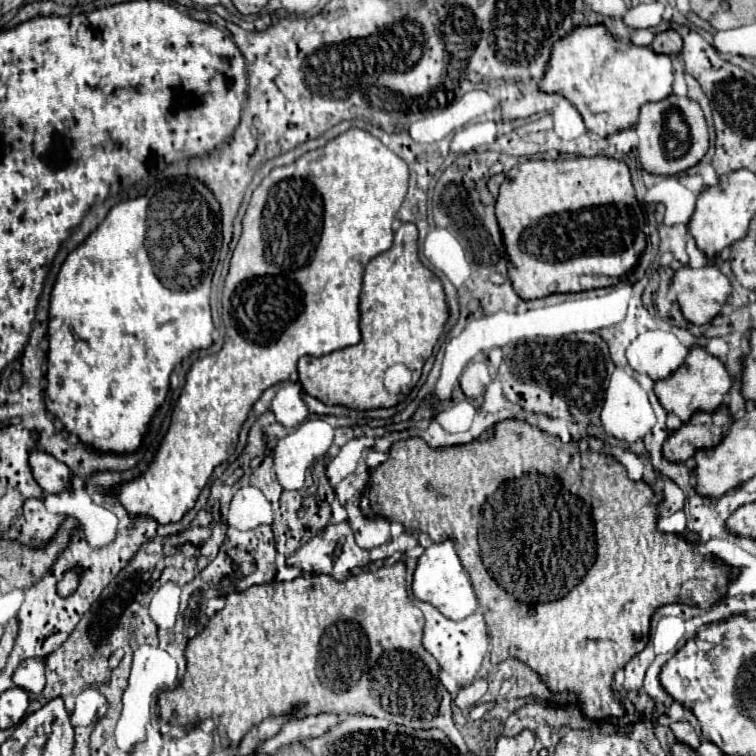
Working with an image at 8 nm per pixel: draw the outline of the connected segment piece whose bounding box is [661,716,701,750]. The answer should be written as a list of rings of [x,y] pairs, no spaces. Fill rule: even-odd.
[[[661,716],[661,722],[663,722],[663,724],[667,724],[667,726],[673,730],[675,738],[677,738],[681,744],[687,744],[687,746],[689,746],[689,748],[693,748],[693,750],[697,750],[697,748],[699,748],[701,740],[699,740],[699,736],[695,734],[695,730],[691,728],[691,724],[689,724],[689,722],[671,722],[671,720],[669,720],[669,716]]]

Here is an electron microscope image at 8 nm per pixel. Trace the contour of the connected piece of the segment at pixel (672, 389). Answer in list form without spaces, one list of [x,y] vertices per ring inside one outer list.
[[[699,346],[689,350],[689,356],[685,358],[683,366],[675,374],[671,374],[671,378],[655,382],[655,394],[661,406],[667,412],[679,416],[681,422],[689,422],[693,412],[715,412],[721,406],[723,396],[729,392],[729,388],[731,388],[731,378],[723,362]]]

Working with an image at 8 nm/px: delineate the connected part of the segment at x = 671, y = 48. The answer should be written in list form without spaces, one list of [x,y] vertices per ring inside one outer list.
[[[667,30],[667,32],[657,34],[657,36],[653,38],[653,44],[651,44],[653,52],[657,52],[657,54],[667,54],[667,56],[679,54],[679,52],[681,52],[681,46],[683,46],[683,40],[681,40],[681,36],[679,36],[675,30]]]

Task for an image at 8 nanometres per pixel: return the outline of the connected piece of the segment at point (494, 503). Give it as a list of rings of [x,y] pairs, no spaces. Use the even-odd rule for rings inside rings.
[[[507,420],[507,422],[501,422],[501,424],[499,424],[499,426],[493,426],[493,428],[491,428],[491,430],[487,430],[487,432],[485,432],[485,434],[483,434],[483,436],[481,436],[481,438],[479,438],[479,440],[475,440],[475,442],[471,442],[471,444],[463,444],[463,446],[451,446],[451,448],[439,448],[439,450],[431,450],[431,446],[427,446],[427,444],[425,444],[425,442],[423,442],[423,440],[421,440],[421,438],[409,438],[409,440],[403,440],[403,442],[397,442],[397,444],[393,444],[393,446],[391,446],[391,452],[389,452],[389,458],[387,458],[387,462],[383,462],[383,464],[379,464],[379,466],[377,466],[377,468],[375,468],[375,470],[373,470],[373,472],[371,472],[371,480],[369,480],[369,488],[367,488],[367,492],[365,492],[365,496],[367,496],[367,498],[369,498],[369,502],[371,502],[371,508],[373,508],[373,510],[375,510],[375,512],[377,512],[377,514],[381,514],[381,516],[383,516],[383,518],[387,518],[387,520],[391,520],[391,522],[393,522],[393,520],[395,520],[395,522],[401,522],[401,524],[403,524],[403,526],[405,526],[405,528],[407,528],[407,530],[421,530],[421,532],[425,532],[425,534],[427,534],[427,536],[429,536],[429,538],[431,538],[431,540],[433,540],[433,542],[443,542],[443,540],[447,540],[447,538],[451,538],[451,540],[453,540],[453,542],[455,542],[455,548],[457,548],[457,554],[459,554],[459,558],[461,558],[461,562],[463,562],[463,568],[465,568],[465,570],[467,570],[467,574],[469,574],[469,578],[471,578],[471,584],[473,584],[473,590],[475,590],[475,594],[477,594],[477,600],[479,600],[479,602],[485,602],[485,606],[487,606],[487,610],[485,610],[485,622],[487,622],[487,628],[489,628],[489,636],[491,636],[491,646],[493,646],[493,650],[491,650],[491,662],[493,662],[493,664],[499,664],[499,662],[503,662],[503,660],[507,660],[507,658],[517,658],[517,660],[521,660],[521,662],[523,662],[523,664],[527,664],[527,666],[529,666],[529,668],[533,668],[533,670],[535,670],[535,672],[537,672],[537,676],[539,676],[539,678],[541,678],[541,682],[545,682],[545,684],[547,684],[547,688],[549,688],[549,690],[553,690],[553,692],[569,692],[569,694],[575,694],[575,696],[577,696],[577,700],[579,700],[579,708],[581,708],[581,712],[583,712],[583,714],[585,714],[585,718],[589,718],[589,720],[601,720],[601,718],[607,718],[607,716],[623,716],[623,714],[625,714],[625,712],[623,712],[623,708],[621,708],[621,704],[619,704],[619,702],[617,702],[617,698],[615,698],[615,696],[613,696],[613,690],[611,690],[611,684],[613,684],[613,674],[615,674],[615,670],[617,670],[617,668],[623,668],[623,666],[625,666],[625,664],[627,664],[627,662],[629,662],[629,660],[631,660],[631,658],[633,658],[633,656],[635,656],[635,654],[639,654],[639,652],[641,652],[641,650],[643,650],[643,648],[645,648],[645,646],[647,646],[647,642],[649,642],[649,620],[651,620],[651,616],[653,616],[653,612],[655,612],[655,610],[657,610],[657,608],[659,608],[659,606],[663,606],[663,604],[671,604],[671,602],[677,602],[677,600],[679,600],[679,594],[681,594],[681,584],[683,584],[683,582],[687,582],[687,580],[691,580],[691,578],[703,578],[703,580],[705,580],[705,578],[711,578],[711,576],[715,576],[715,584],[717,584],[717,588],[719,588],[719,586],[727,586],[727,582],[729,582],[729,580],[731,580],[731,576],[729,576],[729,570],[727,570],[727,568],[723,568],[723,566],[719,566],[719,564],[715,564],[715,562],[711,562],[711,560],[707,560],[707,558],[705,558],[705,556],[703,556],[703,554],[699,554],[699,552],[697,552],[697,546],[695,546],[695,544],[691,544],[691,542],[687,542],[687,540],[685,540],[685,538],[681,538],[681,536],[675,536],[675,534],[661,534],[661,532],[657,532],[657,528],[655,528],[655,524],[657,524],[657,506],[653,506],[653,504],[651,504],[651,498],[653,498],[653,490],[651,490],[651,488],[649,488],[649,486],[647,486],[647,484],[645,484],[645,482],[633,482],[633,480],[629,480],[629,478],[627,478],[627,472],[625,472],[625,468],[623,468],[623,466],[621,466],[621,464],[619,464],[619,462],[617,462],[617,460],[613,460],[613,457],[611,457],[611,456],[608,456],[608,455],[607,455],[607,454],[595,454],[595,452],[591,452],[591,450],[587,450],[587,452],[583,452],[583,453],[581,453],[581,452],[580,452],[580,451],[579,451],[579,449],[578,449],[578,444],[577,444],[577,442],[576,442],[576,448],[575,448],[575,442],[574,442],[574,441],[570,441],[570,442],[569,442],[569,443],[563,443],[563,442],[562,442],[562,441],[561,441],[561,440],[559,440],[559,438],[555,438],[555,436],[549,436],[549,434],[543,434],[543,432],[541,432],[541,430],[537,430],[537,428],[535,428],[535,426],[531,426],[531,424],[527,424],[527,422],[523,422],[523,420]],[[529,474],[535,474],[535,478],[533,478],[533,480],[531,480],[531,478],[529,478],[529,480],[527,480],[527,478],[525,478],[525,476],[529,476]],[[543,474],[545,474],[545,476],[549,476],[549,478],[557,478],[557,480],[561,480],[561,482],[547,482],[547,478],[543,478]],[[521,478],[523,478],[523,480],[525,480],[525,482],[507,482],[507,486],[501,486],[501,488],[499,488],[499,486],[500,486],[500,485],[501,485],[501,484],[502,484],[502,483],[503,483],[503,482],[505,482],[505,480],[521,480]]]

